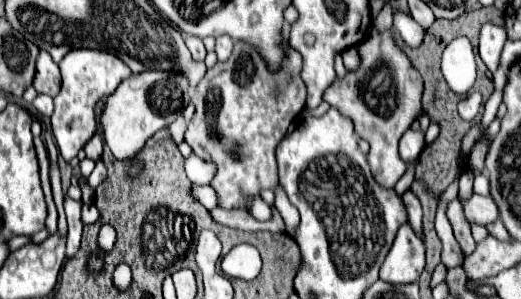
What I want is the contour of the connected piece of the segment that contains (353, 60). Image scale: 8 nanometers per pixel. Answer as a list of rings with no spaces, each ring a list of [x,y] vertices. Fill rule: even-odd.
[[[349,48],[349,50],[343,52],[343,64],[345,64],[347,72],[357,70],[359,68],[359,62],[361,62],[361,58],[359,58],[359,50],[357,48]]]

